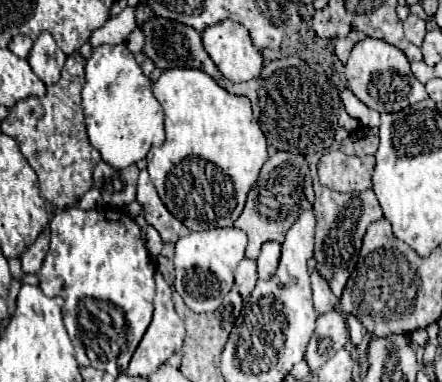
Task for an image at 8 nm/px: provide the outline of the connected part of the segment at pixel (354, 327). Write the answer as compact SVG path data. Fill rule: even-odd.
M347 315L347 327L349 327L349 333L351 333L353 345L359 345L361 339L363 339L363 325L361 325L361 321L355 315Z

